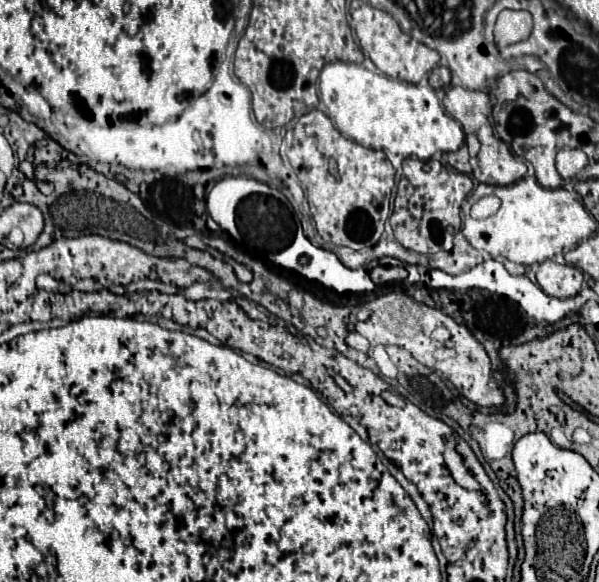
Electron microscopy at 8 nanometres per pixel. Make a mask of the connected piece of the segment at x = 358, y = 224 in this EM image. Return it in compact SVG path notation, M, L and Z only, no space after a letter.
M318 109L300 117L292 131L294 139L286 155L302 187L306 187L306 199L318 235L328 243L354 251L376 245L390 215L390 195L394 189L392 163L382 151L366 149L342 137L332 121Z

